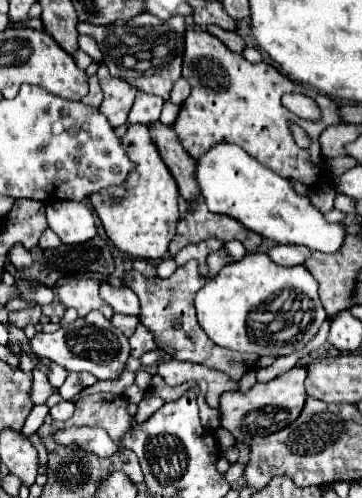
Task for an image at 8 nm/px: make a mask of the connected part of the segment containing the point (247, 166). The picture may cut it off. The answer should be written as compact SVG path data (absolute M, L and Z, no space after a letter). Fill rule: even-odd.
M216 145L212 147L196 165L196 179L202 195L212 213L228 215L244 225L244 229L254 231L280 245L304 245L310 251L338 253L344 237L344 223L330 223L312 205L310 195L298 195L292 183L272 169L260 165L254 157L244 153L236 145Z

